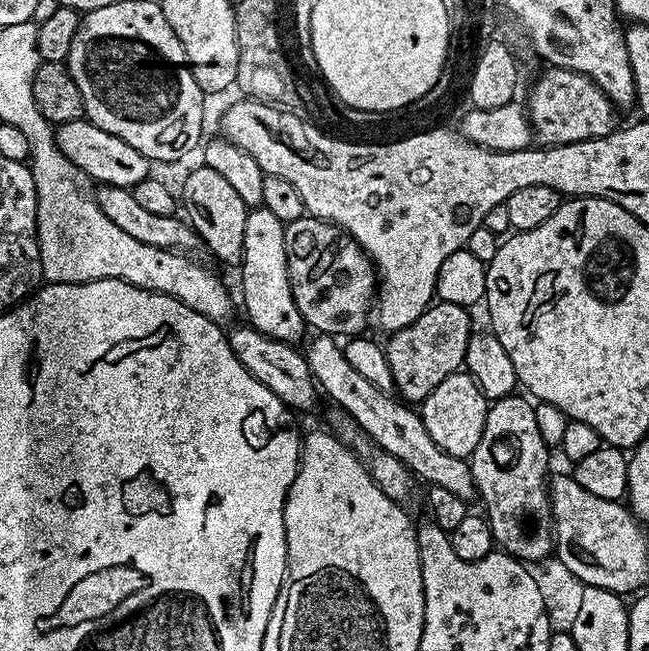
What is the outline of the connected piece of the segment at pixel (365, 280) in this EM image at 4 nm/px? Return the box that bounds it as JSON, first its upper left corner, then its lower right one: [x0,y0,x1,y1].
[284,214,378,338]

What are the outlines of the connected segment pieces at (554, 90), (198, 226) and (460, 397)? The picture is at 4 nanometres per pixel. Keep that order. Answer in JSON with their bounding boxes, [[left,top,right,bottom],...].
[[526,66,617,146],[182,166,250,265],[418,370,490,458]]

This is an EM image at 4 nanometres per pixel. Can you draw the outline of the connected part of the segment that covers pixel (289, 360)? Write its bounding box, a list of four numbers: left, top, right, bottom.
[226,322,320,412]

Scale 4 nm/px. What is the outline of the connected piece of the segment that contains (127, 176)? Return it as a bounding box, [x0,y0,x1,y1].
[55,118,150,190]

